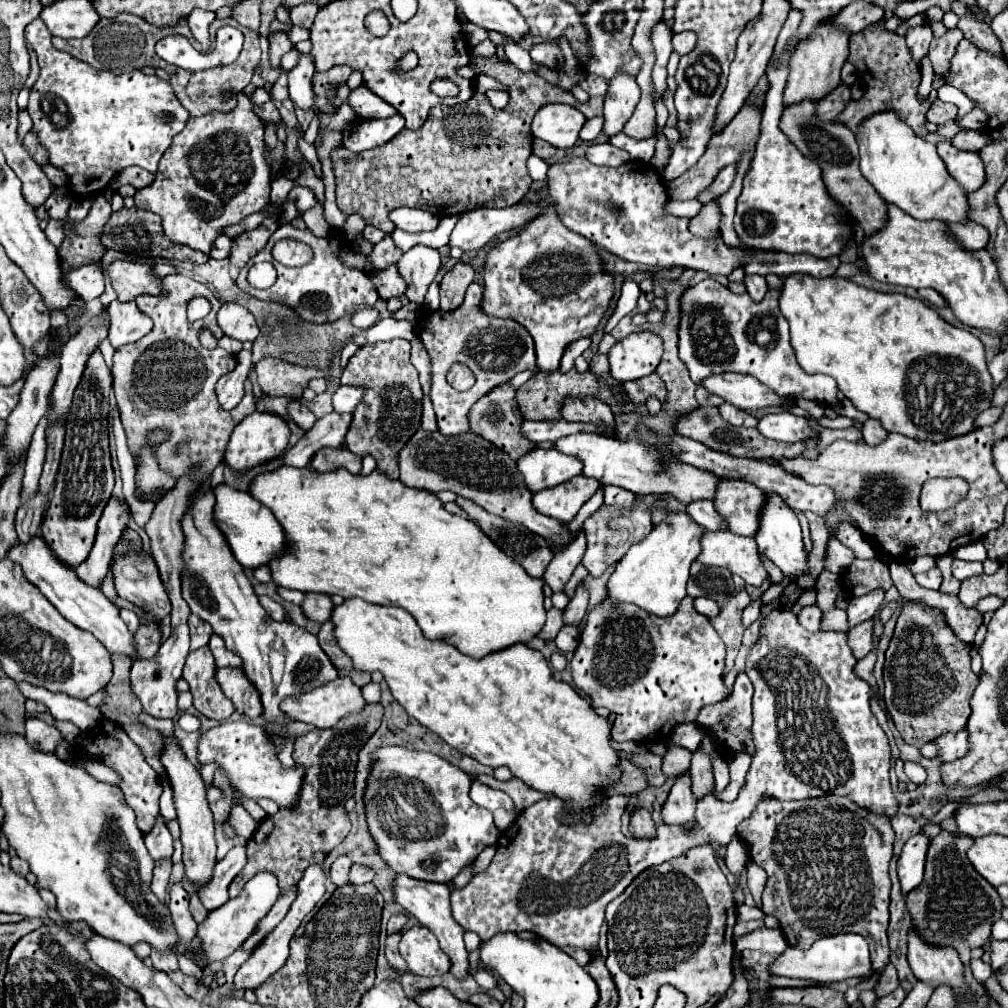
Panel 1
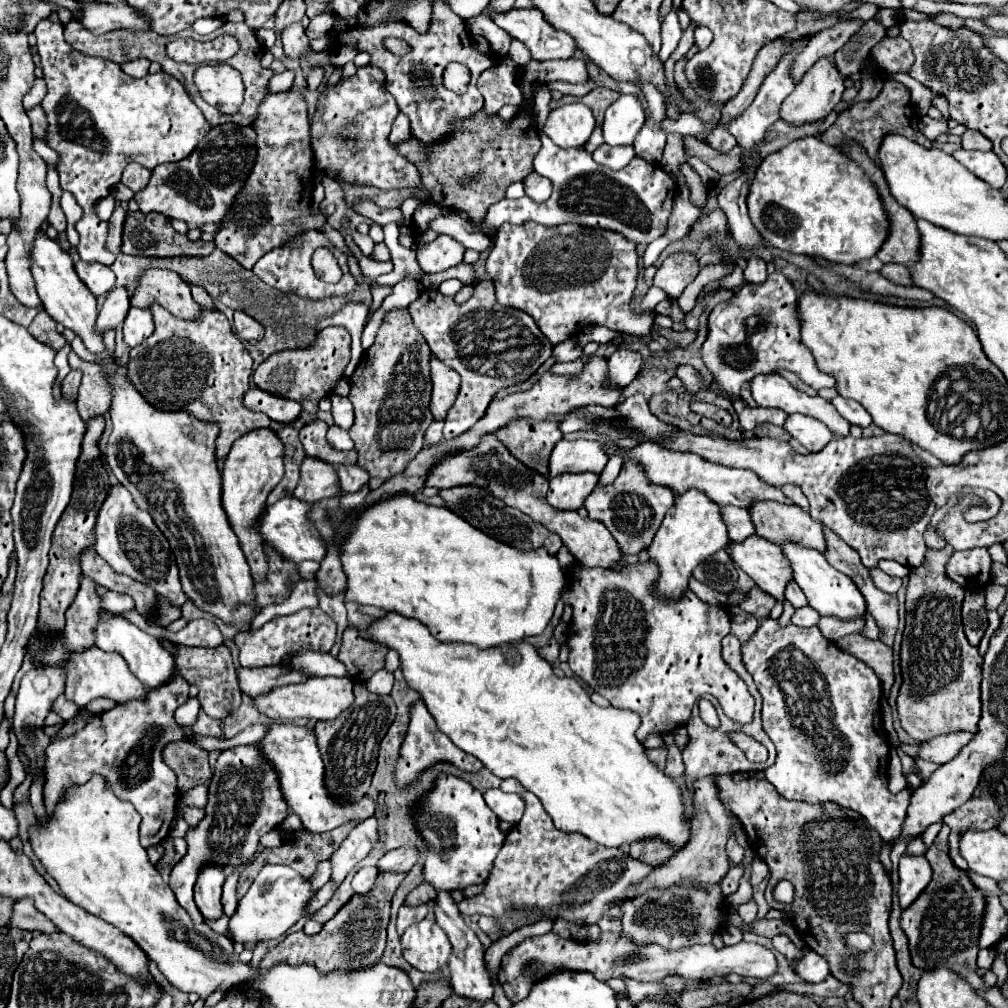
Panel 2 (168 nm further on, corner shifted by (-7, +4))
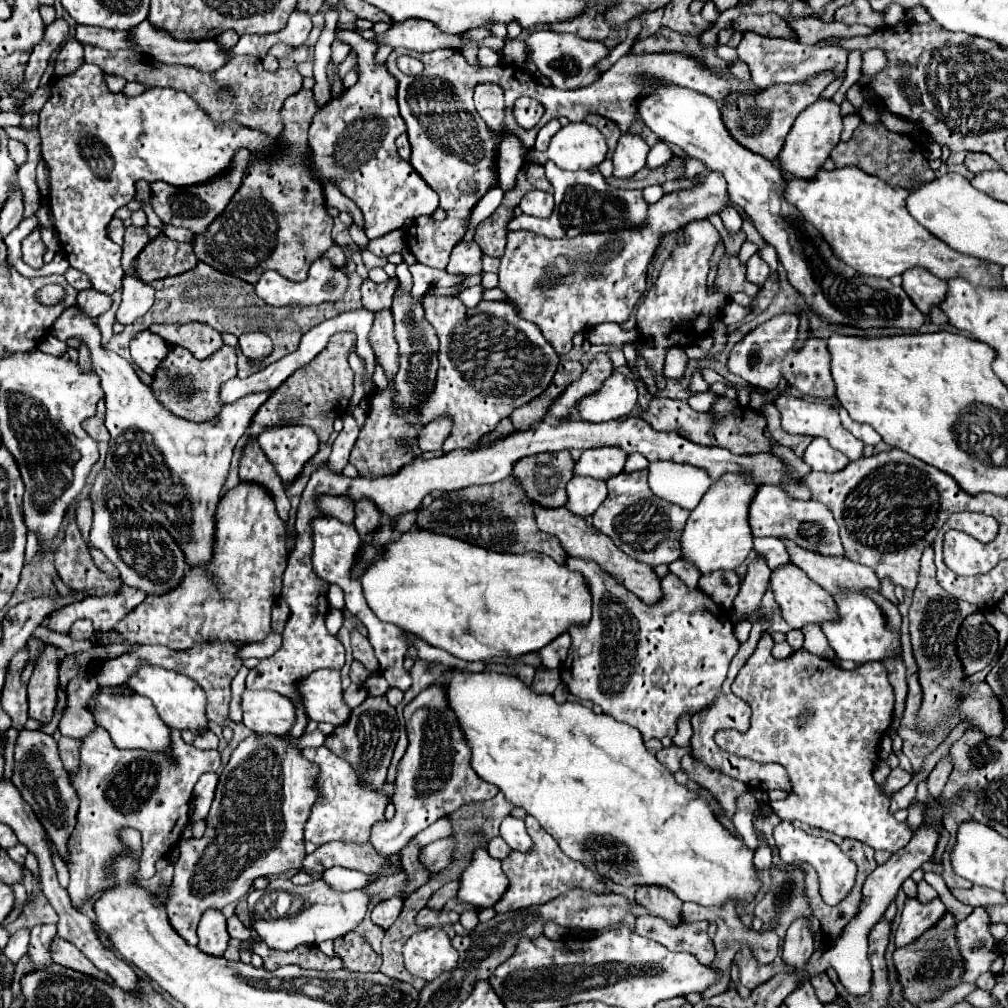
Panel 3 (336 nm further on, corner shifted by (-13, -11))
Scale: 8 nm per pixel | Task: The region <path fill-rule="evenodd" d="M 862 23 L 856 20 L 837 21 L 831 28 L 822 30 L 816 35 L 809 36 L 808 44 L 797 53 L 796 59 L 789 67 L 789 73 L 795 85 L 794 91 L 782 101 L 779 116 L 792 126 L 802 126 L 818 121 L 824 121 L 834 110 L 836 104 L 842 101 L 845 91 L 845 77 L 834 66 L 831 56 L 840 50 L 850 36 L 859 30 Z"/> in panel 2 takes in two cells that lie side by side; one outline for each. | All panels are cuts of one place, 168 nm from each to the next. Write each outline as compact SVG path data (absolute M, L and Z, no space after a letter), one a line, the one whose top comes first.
M856 20L837 21L831 28L822 30L816 35L809 36L808 44L797 53L796 59L789 67L793 84L797 85L814 64L821 59L831 59L835 52L840 50L850 36L859 30L862 23Z
M821 59L819 63L814 64L808 72L804 73L803 79L795 85L794 91L782 101L780 119L792 126L824 121L834 110L836 104L842 101L842 94L845 91L844 81L845 77L838 72L832 59Z

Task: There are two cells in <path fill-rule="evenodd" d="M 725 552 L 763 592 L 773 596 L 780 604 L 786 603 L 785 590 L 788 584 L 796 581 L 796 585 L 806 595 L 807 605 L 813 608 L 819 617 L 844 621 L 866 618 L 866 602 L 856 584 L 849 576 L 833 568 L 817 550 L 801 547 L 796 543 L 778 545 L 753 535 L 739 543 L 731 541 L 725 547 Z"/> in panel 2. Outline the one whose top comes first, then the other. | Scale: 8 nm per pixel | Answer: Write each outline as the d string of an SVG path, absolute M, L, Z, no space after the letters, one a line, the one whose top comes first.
M753 535L739 543L731 541L725 552L763 592L780 604L786 603L785 590L793 583L794 575L781 545Z
M796 543L781 544L784 554L793 568L794 581L804 592L807 605L813 608L819 617L838 620L865 619L867 606L864 596L849 576L833 568L821 552L812 548L801 547Z

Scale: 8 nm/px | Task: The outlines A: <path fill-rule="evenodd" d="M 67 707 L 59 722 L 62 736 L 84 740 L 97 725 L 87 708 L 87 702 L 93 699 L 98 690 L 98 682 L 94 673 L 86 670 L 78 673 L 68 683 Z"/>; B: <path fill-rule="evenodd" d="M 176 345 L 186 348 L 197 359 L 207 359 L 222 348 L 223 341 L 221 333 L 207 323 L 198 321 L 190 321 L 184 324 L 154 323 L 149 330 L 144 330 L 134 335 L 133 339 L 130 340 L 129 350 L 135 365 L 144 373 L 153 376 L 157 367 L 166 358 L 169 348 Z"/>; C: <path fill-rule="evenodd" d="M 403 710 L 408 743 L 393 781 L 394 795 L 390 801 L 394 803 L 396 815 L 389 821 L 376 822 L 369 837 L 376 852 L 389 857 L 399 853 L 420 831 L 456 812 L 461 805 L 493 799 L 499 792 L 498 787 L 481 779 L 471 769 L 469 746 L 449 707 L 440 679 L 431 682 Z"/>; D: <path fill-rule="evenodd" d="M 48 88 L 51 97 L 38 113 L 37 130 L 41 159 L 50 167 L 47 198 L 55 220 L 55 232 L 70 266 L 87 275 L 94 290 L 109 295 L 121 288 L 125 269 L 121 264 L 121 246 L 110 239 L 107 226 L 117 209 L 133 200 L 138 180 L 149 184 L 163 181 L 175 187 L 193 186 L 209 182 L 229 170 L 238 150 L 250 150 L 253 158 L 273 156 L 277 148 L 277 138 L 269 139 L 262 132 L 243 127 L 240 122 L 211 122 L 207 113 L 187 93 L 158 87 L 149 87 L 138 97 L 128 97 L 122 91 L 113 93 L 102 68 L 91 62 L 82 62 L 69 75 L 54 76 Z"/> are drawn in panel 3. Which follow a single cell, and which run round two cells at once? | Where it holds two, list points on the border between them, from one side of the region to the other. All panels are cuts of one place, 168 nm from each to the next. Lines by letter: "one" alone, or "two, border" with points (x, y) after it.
A: one
B: two, border (148, 330), (158, 334), (170, 346)
C: one
D: one

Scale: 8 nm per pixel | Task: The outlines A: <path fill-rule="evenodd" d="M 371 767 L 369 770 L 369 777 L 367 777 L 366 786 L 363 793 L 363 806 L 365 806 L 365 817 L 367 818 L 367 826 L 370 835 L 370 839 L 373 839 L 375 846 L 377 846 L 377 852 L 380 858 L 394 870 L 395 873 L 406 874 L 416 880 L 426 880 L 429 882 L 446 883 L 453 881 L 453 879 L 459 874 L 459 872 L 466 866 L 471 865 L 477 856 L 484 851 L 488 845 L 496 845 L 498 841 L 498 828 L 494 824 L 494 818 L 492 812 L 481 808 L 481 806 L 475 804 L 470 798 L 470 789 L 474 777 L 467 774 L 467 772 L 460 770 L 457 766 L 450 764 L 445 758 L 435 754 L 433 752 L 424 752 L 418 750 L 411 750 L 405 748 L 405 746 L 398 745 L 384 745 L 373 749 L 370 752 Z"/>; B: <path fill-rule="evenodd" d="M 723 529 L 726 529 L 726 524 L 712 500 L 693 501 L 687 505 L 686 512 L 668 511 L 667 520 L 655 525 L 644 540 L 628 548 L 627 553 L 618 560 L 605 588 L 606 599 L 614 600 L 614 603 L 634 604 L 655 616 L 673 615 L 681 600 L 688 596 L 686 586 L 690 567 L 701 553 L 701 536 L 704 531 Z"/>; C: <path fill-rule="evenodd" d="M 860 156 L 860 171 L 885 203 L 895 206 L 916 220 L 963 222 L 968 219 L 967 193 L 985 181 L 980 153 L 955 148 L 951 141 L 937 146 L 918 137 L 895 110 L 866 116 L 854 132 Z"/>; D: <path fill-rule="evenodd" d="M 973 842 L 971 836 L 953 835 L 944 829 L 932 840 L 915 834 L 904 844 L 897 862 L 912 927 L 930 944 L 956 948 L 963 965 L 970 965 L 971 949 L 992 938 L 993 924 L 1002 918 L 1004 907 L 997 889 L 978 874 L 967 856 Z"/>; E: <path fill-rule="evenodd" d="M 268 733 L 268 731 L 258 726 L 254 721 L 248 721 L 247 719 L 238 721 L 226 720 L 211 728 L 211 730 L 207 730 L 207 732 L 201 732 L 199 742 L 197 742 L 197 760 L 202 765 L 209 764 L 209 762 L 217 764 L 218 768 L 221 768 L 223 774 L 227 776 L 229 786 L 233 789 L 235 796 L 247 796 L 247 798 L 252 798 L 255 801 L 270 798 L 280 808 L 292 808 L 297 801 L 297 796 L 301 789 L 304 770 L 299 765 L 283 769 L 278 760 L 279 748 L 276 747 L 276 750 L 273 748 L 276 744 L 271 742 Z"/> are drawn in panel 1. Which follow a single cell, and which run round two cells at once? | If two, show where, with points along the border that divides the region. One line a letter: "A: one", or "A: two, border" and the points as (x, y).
A: one
B: two, border (685, 513), (695, 522), (704, 530)
C: two, border (936, 146), (936, 152), (946, 171), (966, 193)
D: two, border (930, 840), (926, 849), (922, 880), (906, 895)
E: one

